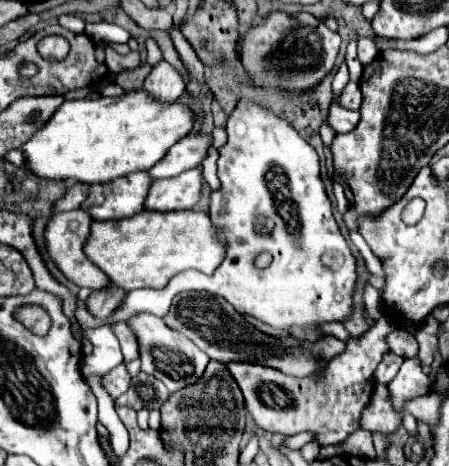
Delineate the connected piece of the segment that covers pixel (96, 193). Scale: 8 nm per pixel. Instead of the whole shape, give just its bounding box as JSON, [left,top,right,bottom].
[82,171,150,221]

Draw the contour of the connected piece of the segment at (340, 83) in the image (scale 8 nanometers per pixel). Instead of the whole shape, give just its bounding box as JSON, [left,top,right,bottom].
[332,63,348,95]

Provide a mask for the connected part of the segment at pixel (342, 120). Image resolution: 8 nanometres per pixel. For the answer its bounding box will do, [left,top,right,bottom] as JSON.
[328,99,360,133]

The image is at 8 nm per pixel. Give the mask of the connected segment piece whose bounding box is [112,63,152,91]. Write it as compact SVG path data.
M146 63L146 65L140 65L132 71L122 71L118 75L112 75L116 85L120 85L124 91L138 91L142 87L142 81L146 79L146 75L152 71L152 67Z

